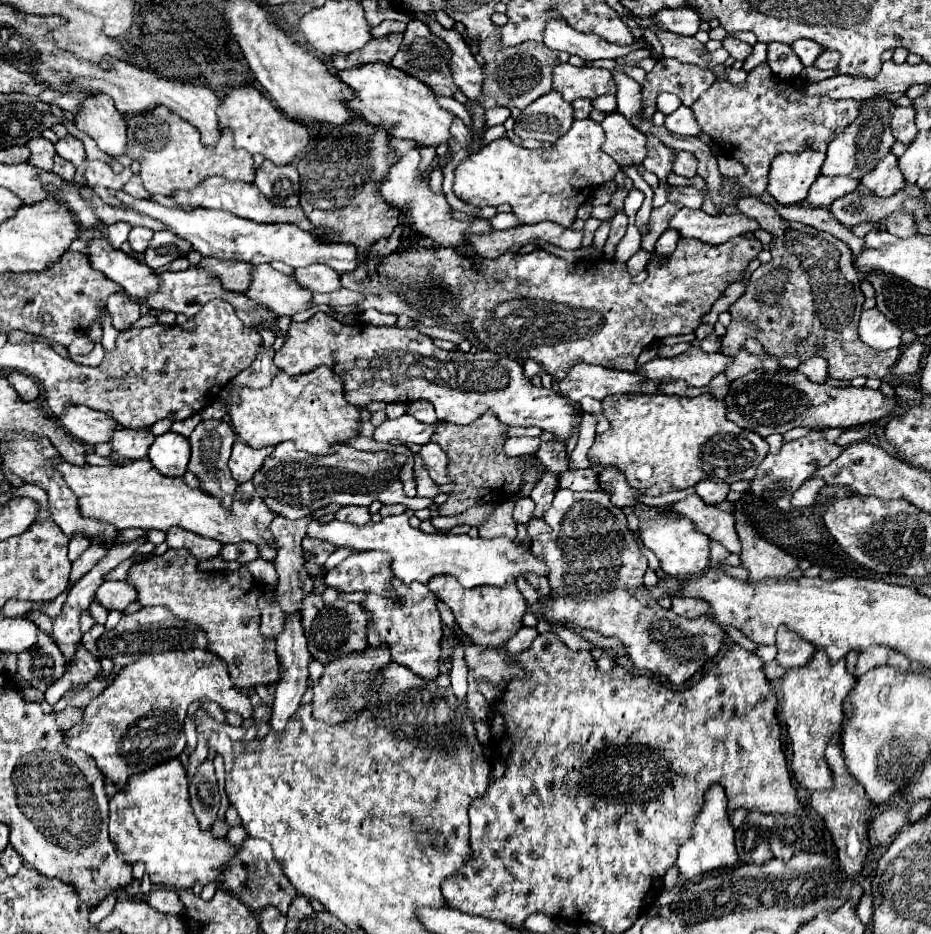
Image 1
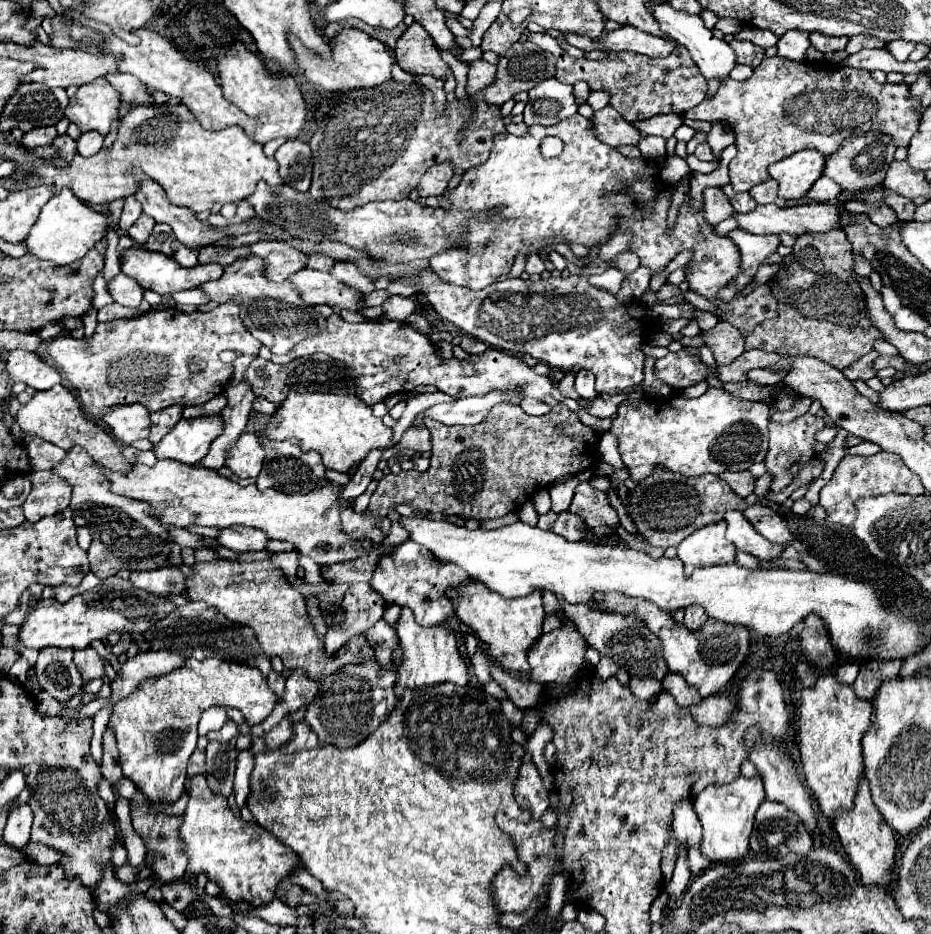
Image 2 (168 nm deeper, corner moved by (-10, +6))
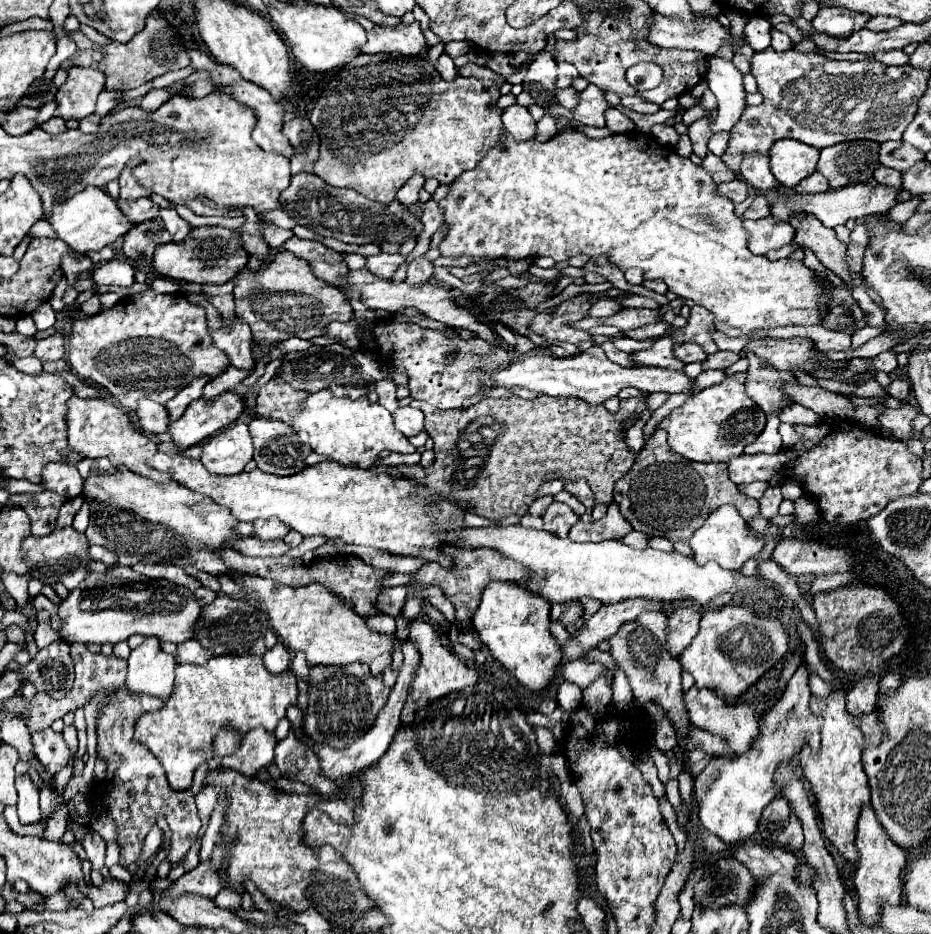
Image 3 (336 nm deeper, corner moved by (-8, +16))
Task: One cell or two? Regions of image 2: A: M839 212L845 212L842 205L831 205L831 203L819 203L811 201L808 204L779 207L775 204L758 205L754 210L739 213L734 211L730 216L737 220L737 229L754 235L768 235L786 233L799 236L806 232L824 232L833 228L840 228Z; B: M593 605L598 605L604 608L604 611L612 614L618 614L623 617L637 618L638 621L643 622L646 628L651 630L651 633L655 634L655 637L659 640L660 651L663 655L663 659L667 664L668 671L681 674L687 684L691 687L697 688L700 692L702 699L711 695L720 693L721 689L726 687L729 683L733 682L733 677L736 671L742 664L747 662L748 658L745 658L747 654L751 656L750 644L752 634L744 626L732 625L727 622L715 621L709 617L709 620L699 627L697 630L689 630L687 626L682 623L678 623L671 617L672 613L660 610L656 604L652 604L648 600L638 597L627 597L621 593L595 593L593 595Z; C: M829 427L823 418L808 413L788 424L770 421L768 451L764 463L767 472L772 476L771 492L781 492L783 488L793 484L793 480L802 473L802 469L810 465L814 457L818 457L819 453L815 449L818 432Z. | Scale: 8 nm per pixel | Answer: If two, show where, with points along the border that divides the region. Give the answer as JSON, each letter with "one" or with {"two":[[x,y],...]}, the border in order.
{"A":"one","B":"one","C":"one"}

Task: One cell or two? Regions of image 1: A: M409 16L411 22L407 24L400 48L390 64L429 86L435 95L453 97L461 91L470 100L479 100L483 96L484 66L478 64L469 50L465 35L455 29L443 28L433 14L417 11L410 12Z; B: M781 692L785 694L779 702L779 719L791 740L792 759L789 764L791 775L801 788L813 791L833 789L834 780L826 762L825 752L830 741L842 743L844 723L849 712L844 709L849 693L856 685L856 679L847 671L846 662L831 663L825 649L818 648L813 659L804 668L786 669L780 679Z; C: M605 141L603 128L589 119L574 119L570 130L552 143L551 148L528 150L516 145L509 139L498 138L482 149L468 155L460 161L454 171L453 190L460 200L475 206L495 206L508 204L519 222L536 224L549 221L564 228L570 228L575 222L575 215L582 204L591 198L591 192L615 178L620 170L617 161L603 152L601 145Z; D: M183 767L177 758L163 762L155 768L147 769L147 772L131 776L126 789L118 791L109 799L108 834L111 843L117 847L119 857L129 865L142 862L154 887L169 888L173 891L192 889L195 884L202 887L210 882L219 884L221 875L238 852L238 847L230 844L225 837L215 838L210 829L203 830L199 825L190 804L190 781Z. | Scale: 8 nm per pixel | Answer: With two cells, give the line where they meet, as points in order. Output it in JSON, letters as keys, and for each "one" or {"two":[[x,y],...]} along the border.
{"A":{"two":[[412,19],[421,21],[447,46],[448,68],[459,90]]},"B":"one","C":"one","D":"one"}

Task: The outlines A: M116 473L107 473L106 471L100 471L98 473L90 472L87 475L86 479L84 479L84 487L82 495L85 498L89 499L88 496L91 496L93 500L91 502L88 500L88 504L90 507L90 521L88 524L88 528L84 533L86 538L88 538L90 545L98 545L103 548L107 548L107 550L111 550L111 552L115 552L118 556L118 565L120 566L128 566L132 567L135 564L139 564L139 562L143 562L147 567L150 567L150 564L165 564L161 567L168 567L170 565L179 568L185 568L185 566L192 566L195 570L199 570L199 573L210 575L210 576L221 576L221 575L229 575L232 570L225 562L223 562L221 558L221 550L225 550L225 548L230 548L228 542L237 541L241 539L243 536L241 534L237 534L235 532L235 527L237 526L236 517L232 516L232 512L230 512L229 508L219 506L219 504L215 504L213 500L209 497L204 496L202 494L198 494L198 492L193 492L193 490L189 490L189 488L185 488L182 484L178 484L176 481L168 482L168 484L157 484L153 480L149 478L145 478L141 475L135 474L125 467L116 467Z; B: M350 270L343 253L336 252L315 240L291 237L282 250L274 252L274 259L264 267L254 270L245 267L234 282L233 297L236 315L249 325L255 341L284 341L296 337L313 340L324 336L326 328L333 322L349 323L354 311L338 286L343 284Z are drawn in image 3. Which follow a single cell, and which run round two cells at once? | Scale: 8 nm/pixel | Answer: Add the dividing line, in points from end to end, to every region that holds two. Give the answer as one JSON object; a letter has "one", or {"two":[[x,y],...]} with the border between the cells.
{"A":"one","B":{"two":[[282,249],[284,248],[299,258],[303,258],[318,278],[337,287]]}}

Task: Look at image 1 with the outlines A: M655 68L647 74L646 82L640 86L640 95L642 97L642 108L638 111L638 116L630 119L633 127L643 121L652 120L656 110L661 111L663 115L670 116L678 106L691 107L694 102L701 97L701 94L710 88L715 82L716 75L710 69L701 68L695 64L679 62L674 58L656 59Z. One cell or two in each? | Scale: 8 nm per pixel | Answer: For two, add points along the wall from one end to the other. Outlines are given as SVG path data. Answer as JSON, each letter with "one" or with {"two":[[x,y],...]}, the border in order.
{"A":{"two":[[682,104],[674,94],[664,91],[656,97],[657,109]]}}

